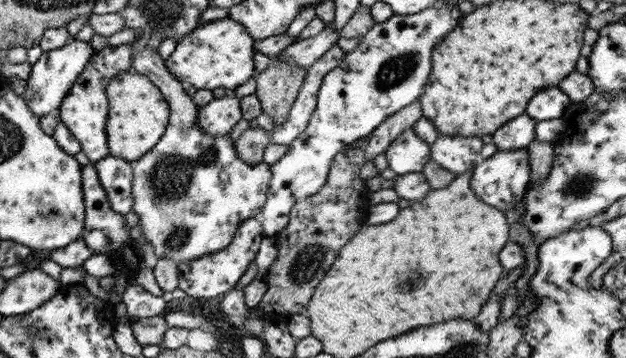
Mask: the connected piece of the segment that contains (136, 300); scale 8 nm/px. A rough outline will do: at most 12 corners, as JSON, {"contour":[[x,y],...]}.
{"contour":[[132,283],[123,292],[127,315],[164,316],[167,304]]}

